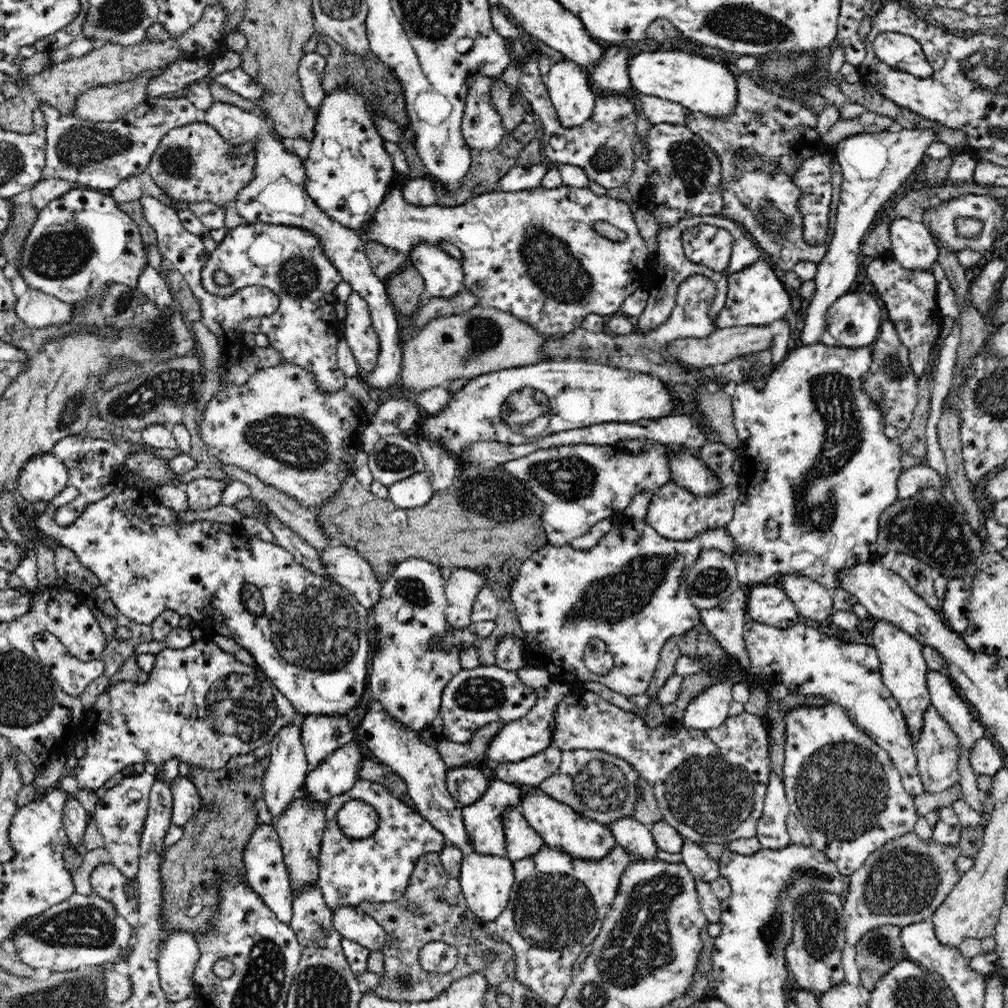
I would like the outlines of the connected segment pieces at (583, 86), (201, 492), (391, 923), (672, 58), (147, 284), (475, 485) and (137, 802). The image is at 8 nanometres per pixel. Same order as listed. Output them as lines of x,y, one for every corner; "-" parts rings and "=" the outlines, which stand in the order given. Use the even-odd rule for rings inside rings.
564,58
552,64
544,81
564,128
580,126
592,116
597,94
591,88
589,75
578,63
=
201,477
183,485
188,495
188,510
204,510
220,503
226,479
=
424,854
418,858
408,888
398,900
392,903
357,904
354,911
372,917
386,931
386,943
381,950
384,960
382,979
371,992
391,1000
393,1004
432,1000
452,982
472,972
483,974
491,986
498,988
498,992
502,983
510,981
505,964
513,959
514,949
507,942
492,938
493,926
486,925
470,911
459,877
452,877
446,872
439,854
-
436,940
457,948
458,962
450,972
436,974
424,971
418,961
422,946
-
486,950
497,955
493,959
486,959
=
673,48
665,51
642,52
628,61
627,73
633,93
679,103
690,111
714,117
729,117
738,104
736,71
730,65
705,56
702,52
692,54
=
148,263
138,277
137,288
141,290
149,300
152,300
161,310
175,308
176,302
173,298
167,281
=
464,462
458,471
458,476
452,482
452,486
444,494
435,493
428,504
413,509
401,509
389,498
378,498
353,474
349,474
346,475
339,491
334,496
316,508
310,509
315,511
319,525
323,528
326,536
355,548
358,554
370,563
373,574
380,582
384,582
394,573
396,564
400,564
410,557
427,560
439,567
452,570
469,568
480,574
484,578
485,585
494,591
499,600
499,611
495,618
494,630
475,645
478,661
482,665
495,665
496,645
502,637
514,635
523,642
522,627
510,598
510,587
518,576
519,566
539,548
548,545
541,517
543,502
535,494
532,494
527,486
524,486
522,482
508,474
499,465
=
146,771
124,777
116,786
105,792
94,812
98,830
104,837
105,848
110,853
111,864
116,866
127,879
134,879
139,869
141,838
154,782
155,776

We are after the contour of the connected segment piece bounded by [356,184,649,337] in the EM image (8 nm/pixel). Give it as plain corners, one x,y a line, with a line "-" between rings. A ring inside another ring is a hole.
543,185
531,188
528,190
520,190
518,192
502,192
492,191
489,193
482,193
474,198
470,197
464,204
445,207
438,204
432,204
428,206
414,205
410,201
404,199
400,187
393,187
388,196
382,200
382,204
378,206
378,212
372,216
370,220
370,226
362,228
356,232
360,239
364,242
378,241
386,245
387,247
396,249
409,256
409,252
415,247
416,243
426,241
426,243
432,243
438,245
440,241
446,241
450,244
457,246
463,254
462,268
464,271
464,284
463,288
468,290
475,290
476,296
481,298
479,305
482,307
496,308
502,312
508,312
524,322
529,326
532,326
539,334
545,336
560,336
572,333
576,328
582,326
584,318
588,314
598,314
599,316
614,316
620,313
622,304
629,298
636,290
642,288
649,282
648,275
648,249
646,248
646,242
640,235
640,230
634,221
634,216
630,210
630,203
621,201
619,199
612,199
607,195
596,195
589,187
576,188
570,185
560,185
557,188
546,188
-
594,222
608,222
616,228
620,228
622,232
627,234
627,239
623,242
615,242
606,237
601,237
599,233
594,229

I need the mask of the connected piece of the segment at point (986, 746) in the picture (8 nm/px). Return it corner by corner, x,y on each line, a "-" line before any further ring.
988,737
980,738
969,750
969,761
977,776
993,777
1006,763
1006,757
994,741

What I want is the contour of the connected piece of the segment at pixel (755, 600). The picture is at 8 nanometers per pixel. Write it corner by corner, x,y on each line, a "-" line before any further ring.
774,585
748,587
747,614
751,620
776,628
790,628
799,623
795,604

